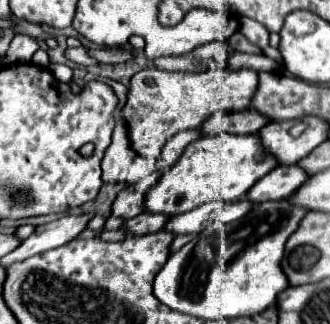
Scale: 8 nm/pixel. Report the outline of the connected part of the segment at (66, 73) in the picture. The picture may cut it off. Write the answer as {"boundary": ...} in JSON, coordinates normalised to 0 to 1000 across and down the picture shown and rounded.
{"boundary":[[[155,194],[155,222],[164,225],[164,238],[185,253],[209,256],[218,250],[221,219],[194,198]]]}

